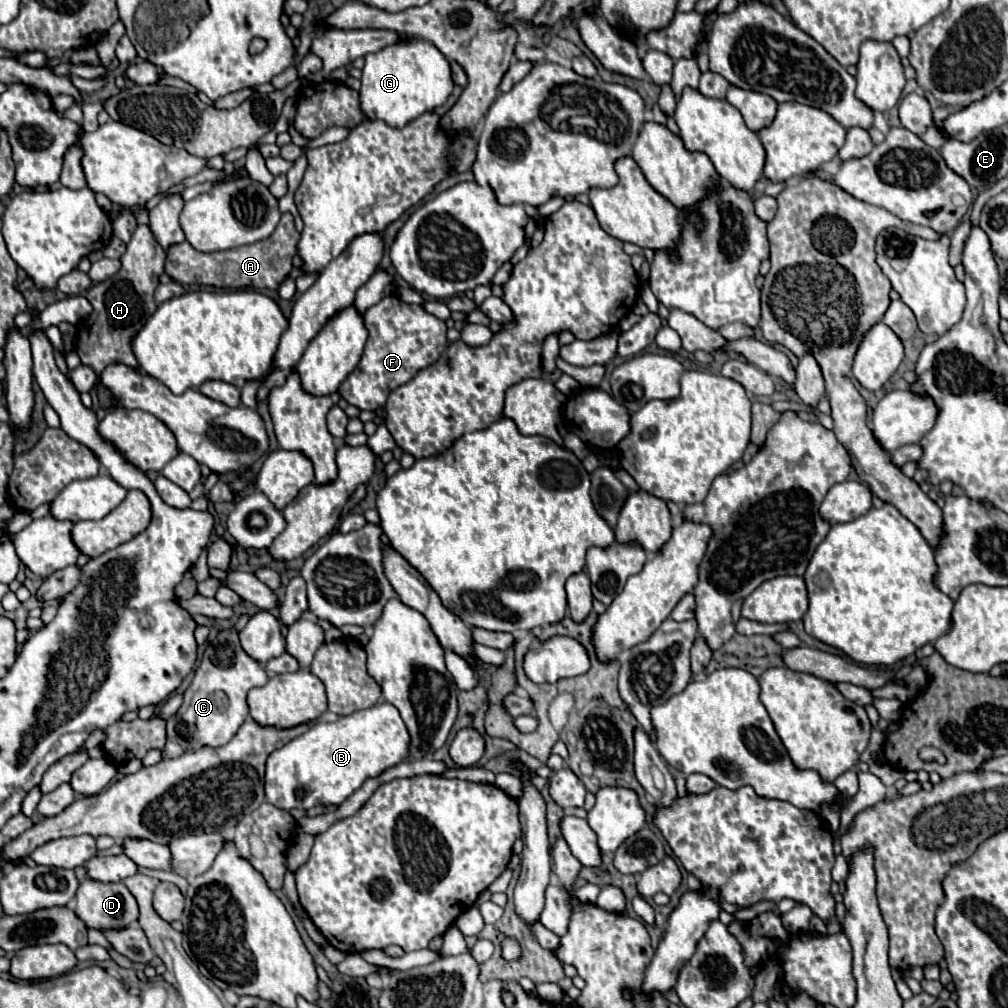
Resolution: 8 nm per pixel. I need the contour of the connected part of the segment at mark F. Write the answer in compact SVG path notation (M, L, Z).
M385 296L365 312L369 338L357 368L341 382L339 394L359 410L383 408L387 396L397 386L409 382L419 370L435 364L447 348L445 322L429 314L419 304L407 304L397 296Z

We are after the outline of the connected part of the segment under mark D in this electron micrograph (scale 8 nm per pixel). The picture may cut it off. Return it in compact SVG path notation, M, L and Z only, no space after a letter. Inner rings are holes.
M85 878L75 896L75 914L89 928L123 928L137 920L139 910L123 882L99 882Z

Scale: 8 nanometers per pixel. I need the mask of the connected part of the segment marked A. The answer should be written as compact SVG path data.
M283 214L279 226L275 232L255 244L239 246L235 250L223 250L223 252L197 252L189 242L173 244L167 250L167 262L165 262L165 274L169 274L179 284L201 284L201 286L215 286L215 288L271 288L277 290L283 278L293 268L293 258L297 256L297 242L299 232L295 230L293 216Z

